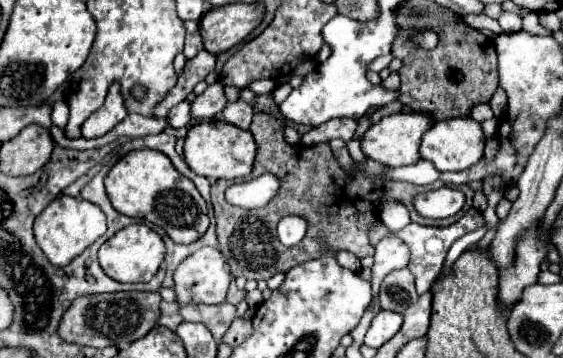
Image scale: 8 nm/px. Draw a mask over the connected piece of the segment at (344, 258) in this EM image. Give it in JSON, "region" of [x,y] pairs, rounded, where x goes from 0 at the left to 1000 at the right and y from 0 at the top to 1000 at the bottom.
{"region":[[[615,698],[597,704],[597,732],[600,732],[604,743],[618,749],[618,754],[629,754],[629,760],[639,754],[639,726]]]}

